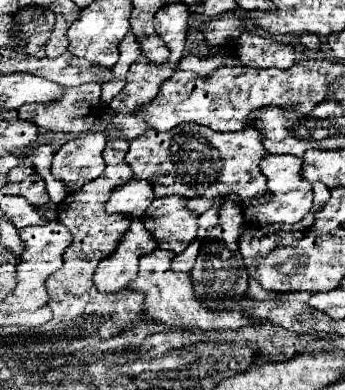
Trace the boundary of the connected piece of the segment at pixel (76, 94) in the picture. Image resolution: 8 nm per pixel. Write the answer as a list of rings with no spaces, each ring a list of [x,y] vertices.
[[[84,83],[80,87],[64,87],[66,93],[54,103],[30,103],[18,109],[22,121],[34,121],[46,131],[82,133],[92,129],[94,121],[82,121],[84,117],[100,111],[100,85]]]

